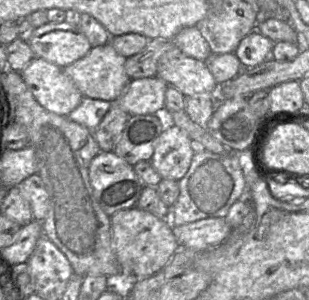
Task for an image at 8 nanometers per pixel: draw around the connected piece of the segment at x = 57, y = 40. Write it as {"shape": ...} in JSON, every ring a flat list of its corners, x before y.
{"shape":[[66,21,48,22,35,28,27,43,35,57,62,69,83,58,92,49,79,27]]}

